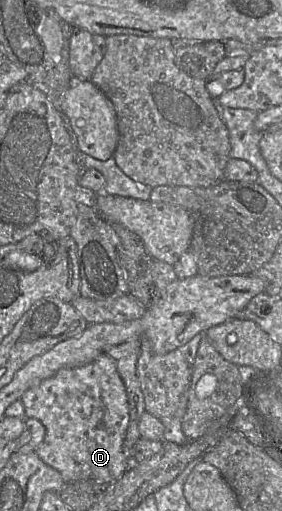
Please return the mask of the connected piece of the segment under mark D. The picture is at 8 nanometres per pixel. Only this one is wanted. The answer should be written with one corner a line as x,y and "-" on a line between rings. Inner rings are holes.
104,353
89,364
63,368
27,390
20,400
25,408
25,417
38,419
46,428
45,438
35,452
42,461
61,474
66,484
93,480
108,486
118,481
129,469
132,460
124,452
124,440
129,425
128,397
113,358

